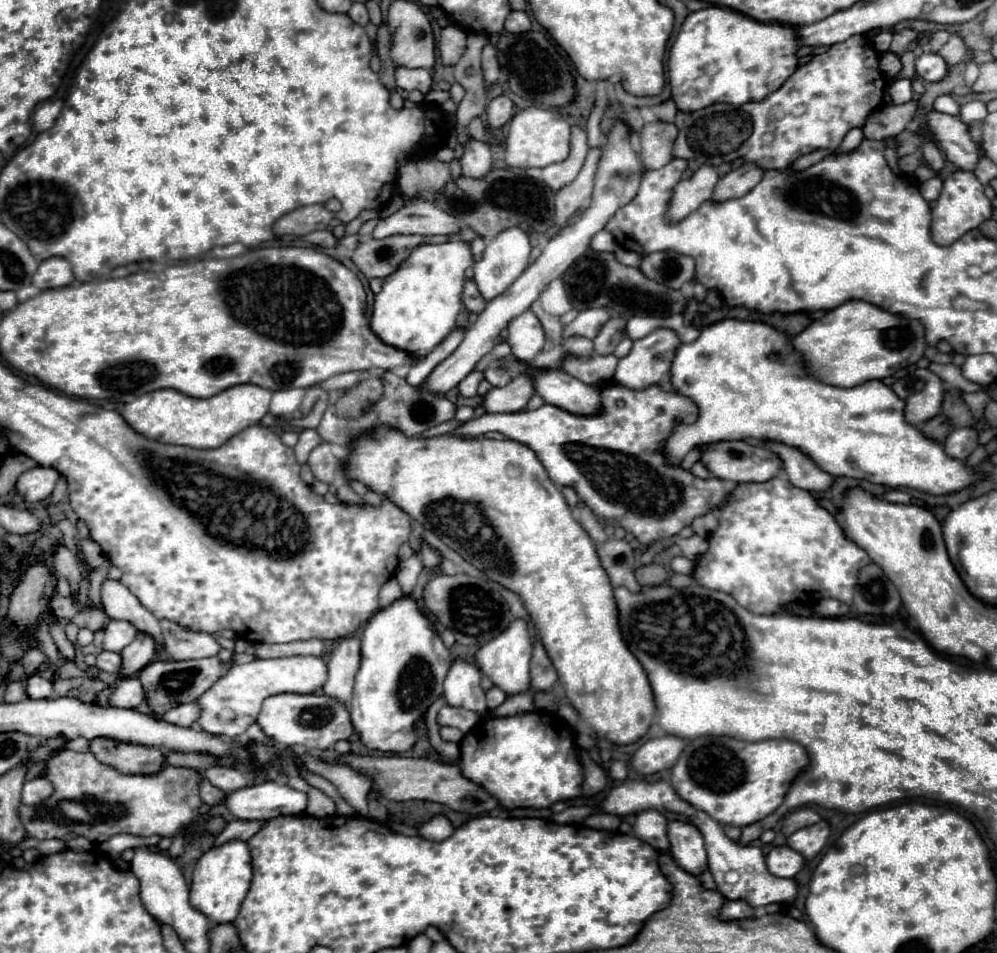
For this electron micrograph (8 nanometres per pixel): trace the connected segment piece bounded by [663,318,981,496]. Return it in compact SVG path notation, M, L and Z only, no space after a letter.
M733 318L705 326L695 342L681 344L669 368L671 386L679 396L687 396L697 406L699 414L691 424L681 420L675 422L663 450L667 466L679 466L685 454L699 444L755 438L761 442L793 446L831 476L859 478L889 488L903 486L941 496L959 492L981 478L981 474L967 466L965 460L947 456L939 442L923 436L915 426L907 424L903 416L903 400L899 400L899 396L895 396L895 392L881 380L869 380L855 388L837 388L811 376L789 376L791 352L797 350L793 350L793 342L785 332L763 322Z

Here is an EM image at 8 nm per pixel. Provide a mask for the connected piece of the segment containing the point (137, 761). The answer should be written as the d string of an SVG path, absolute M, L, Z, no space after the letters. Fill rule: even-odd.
M95 738L91 740L91 752L97 760L119 768L119 772L127 774L147 774L163 768L163 750L157 746L141 746L117 742L113 738Z

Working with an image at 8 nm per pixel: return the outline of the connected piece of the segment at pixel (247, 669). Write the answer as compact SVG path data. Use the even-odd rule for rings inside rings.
M289 656L289 658L271 658L271 660L251 660L247 664L235 664L225 676L221 676L197 702L203 710L197 720L199 726L215 736L237 738L253 724L259 716L261 702L267 696L295 692L295 694L313 694L327 680L327 662L321 656Z

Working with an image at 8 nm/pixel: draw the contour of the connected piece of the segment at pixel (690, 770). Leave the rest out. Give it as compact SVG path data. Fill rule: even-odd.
M695 738L671 768L671 786L693 808L707 812L723 826L749 826L779 808L791 780L807 766L809 758L793 740L743 742L735 738Z

